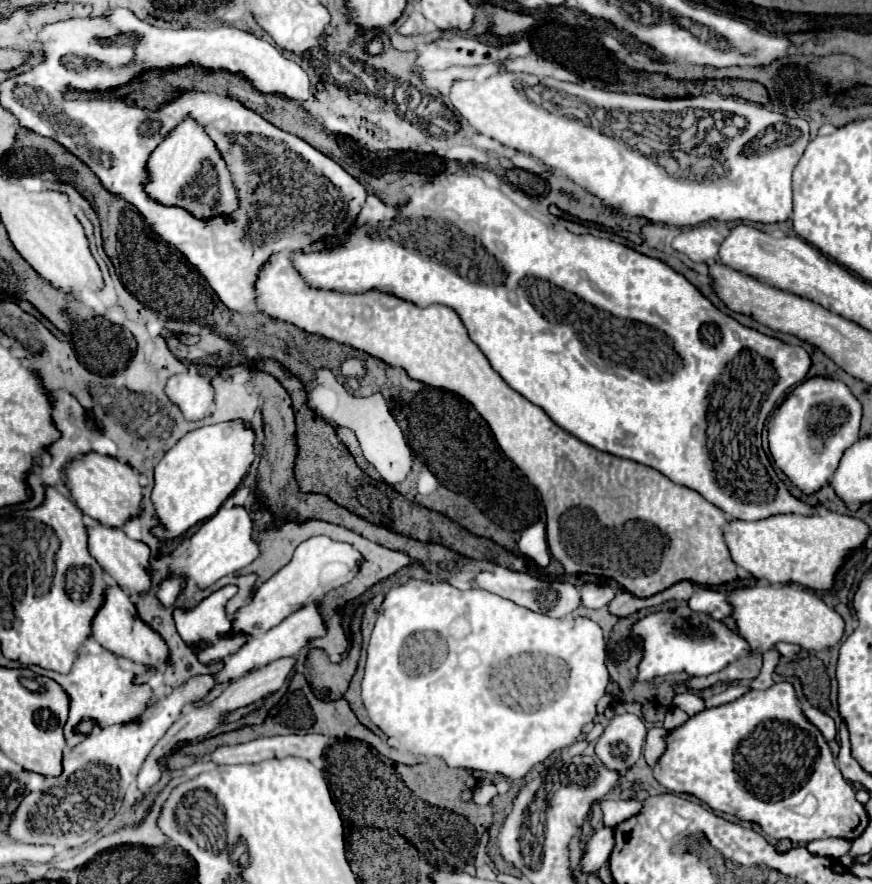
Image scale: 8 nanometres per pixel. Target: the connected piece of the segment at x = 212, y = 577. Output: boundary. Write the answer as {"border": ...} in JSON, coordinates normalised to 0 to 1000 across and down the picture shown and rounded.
{"border":[[[255,572],[243,586],[239,586],[234,590],[234,595],[229,595],[222,606],[218,609],[220,618],[216,624],[209,624],[204,629],[197,631],[195,636],[195,645],[200,649],[204,649],[204,654],[190,656],[183,663],[183,679],[188,686],[197,686],[204,670],[206,670],[206,661],[209,656],[222,656],[229,665],[236,665],[241,661],[245,661],[250,654],[259,652],[259,649],[268,649],[271,645],[284,640],[289,633],[294,633],[298,629],[298,613],[291,609],[291,584],[289,579],[284,579],[280,572]]]}

